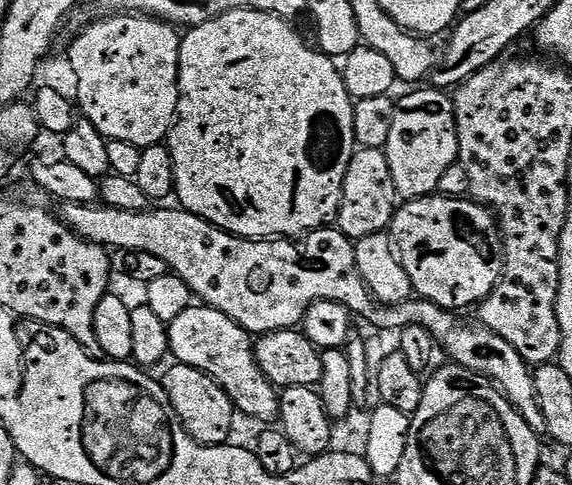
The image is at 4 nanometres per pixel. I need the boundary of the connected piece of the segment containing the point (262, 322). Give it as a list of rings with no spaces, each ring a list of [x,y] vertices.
[[[65,202],[61,206],[61,217],[69,229],[82,236],[87,242],[96,242],[99,246],[110,248],[112,251],[149,252],[149,256],[157,256],[157,260],[165,260],[168,271],[178,274],[181,280],[185,280],[185,284],[189,284],[192,295],[200,303],[212,306],[217,312],[225,312],[229,320],[245,328],[252,336],[296,329],[302,323],[309,307],[318,302],[340,302],[345,309],[351,311],[352,315],[359,317],[360,314],[365,321],[372,322],[379,330],[398,332],[410,326],[425,328],[425,332],[435,337],[442,353],[444,350],[451,357],[448,359],[454,365],[464,366],[490,378],[503,391],[509,404],[513,404],[513,408],[521,412],[525,424],[529,424],[529,428],[533,428],[536,434],[546,435],[545,415],[541,412],[541,404],[537,404],[537,388],[532,367],[527,365],[521,352],[517,352],[517,348],[509,344],[509,340],[501,340],[497,332],[493,332],[485,325],[470,326],[469,323],[459,319],[462,317],[458,313],[441,308],[418,296],[412,296],[408,302],[402,302],[400,306],[385,306],[376,302],[357,268],[355,242],[345,237],[339,229],[313,230],[302,240],[256,240],[238,238],[236,234],[225,232],[211,222],[206,222],[201,216],[191,214],[182,208],[159,209],[163,208],[121,211],[104,204]]]

